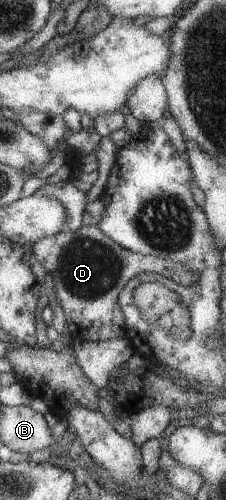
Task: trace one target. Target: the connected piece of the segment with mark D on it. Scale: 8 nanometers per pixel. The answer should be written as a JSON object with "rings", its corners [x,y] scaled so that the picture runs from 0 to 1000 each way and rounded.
{"rings":[[[367,450],[336,462],[279,460],[142,488],[133,512],[155,516],[239,564],[248,598],[279,618],[301,664],[358,682],[553,678],[566,670],[558,632],[522,602],[544,574],[588,554],[686,546],[774,564],[841,570],[876,544],[770,520],[628,510],[518,488],[434,450]]]}

